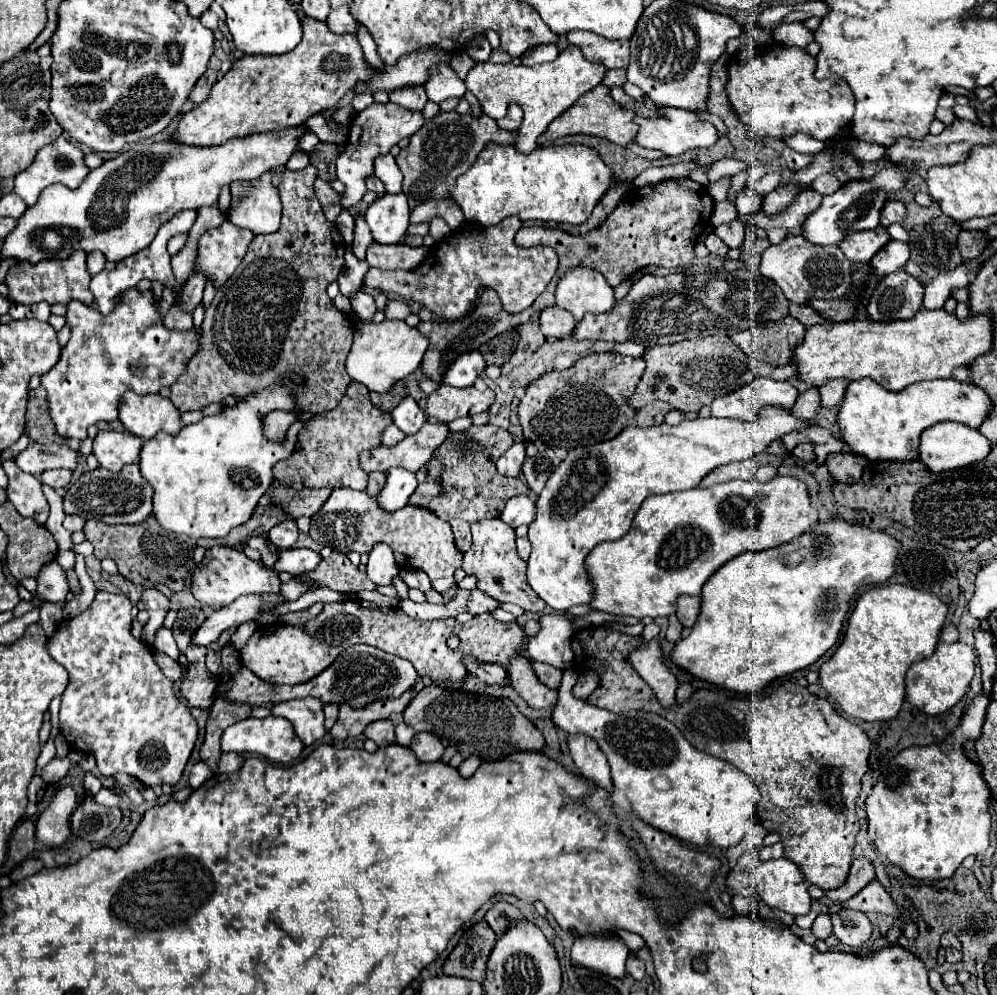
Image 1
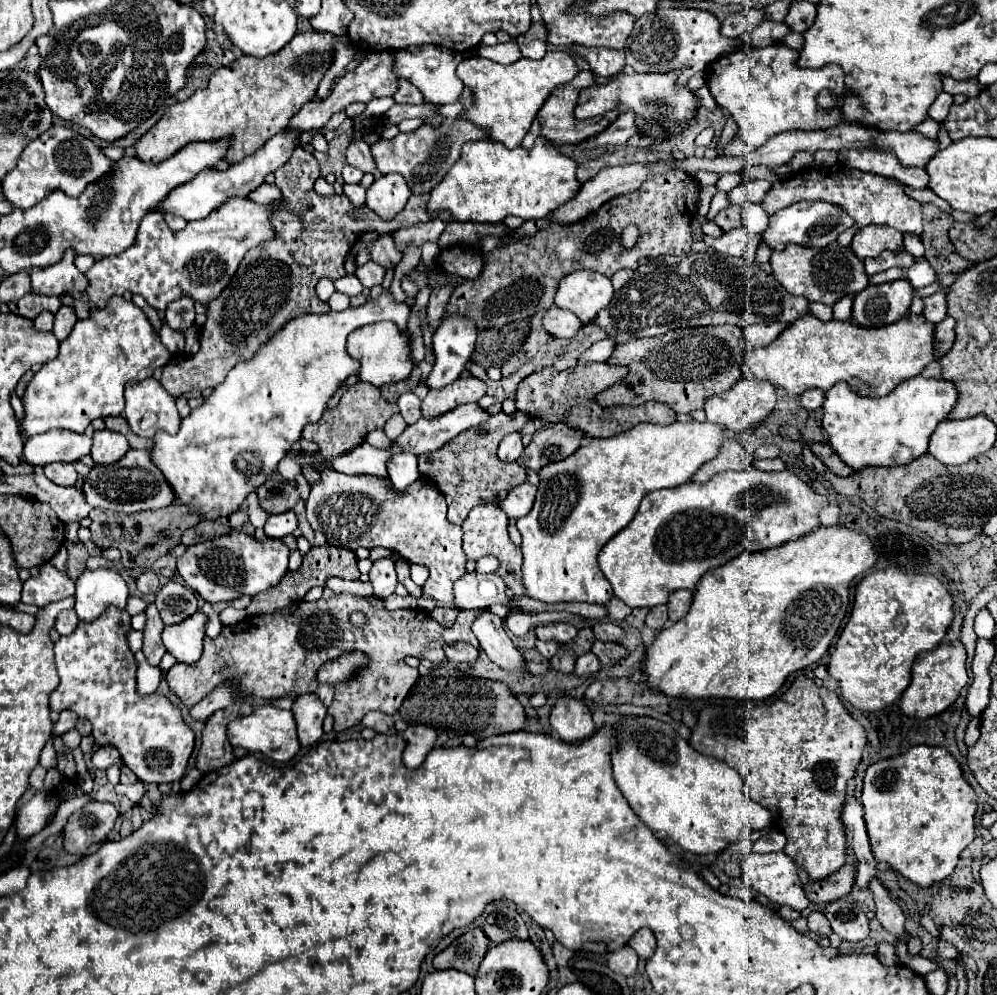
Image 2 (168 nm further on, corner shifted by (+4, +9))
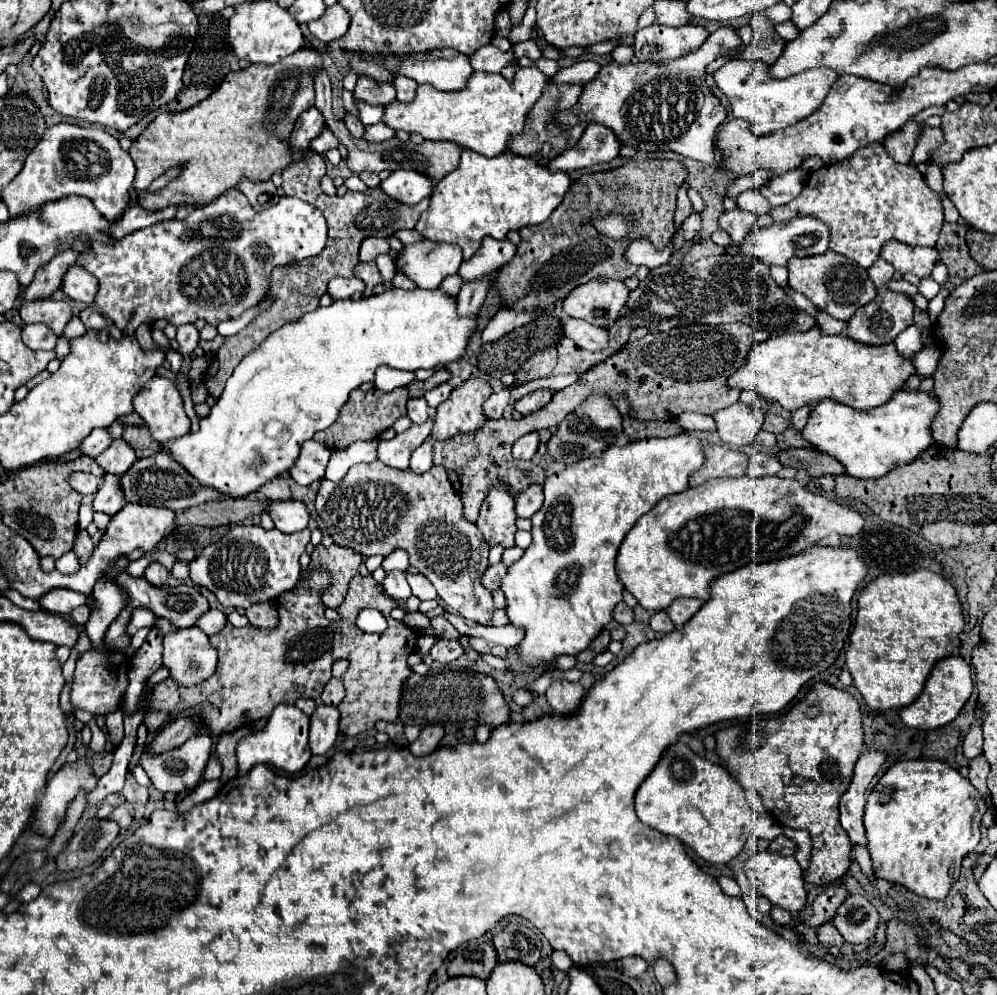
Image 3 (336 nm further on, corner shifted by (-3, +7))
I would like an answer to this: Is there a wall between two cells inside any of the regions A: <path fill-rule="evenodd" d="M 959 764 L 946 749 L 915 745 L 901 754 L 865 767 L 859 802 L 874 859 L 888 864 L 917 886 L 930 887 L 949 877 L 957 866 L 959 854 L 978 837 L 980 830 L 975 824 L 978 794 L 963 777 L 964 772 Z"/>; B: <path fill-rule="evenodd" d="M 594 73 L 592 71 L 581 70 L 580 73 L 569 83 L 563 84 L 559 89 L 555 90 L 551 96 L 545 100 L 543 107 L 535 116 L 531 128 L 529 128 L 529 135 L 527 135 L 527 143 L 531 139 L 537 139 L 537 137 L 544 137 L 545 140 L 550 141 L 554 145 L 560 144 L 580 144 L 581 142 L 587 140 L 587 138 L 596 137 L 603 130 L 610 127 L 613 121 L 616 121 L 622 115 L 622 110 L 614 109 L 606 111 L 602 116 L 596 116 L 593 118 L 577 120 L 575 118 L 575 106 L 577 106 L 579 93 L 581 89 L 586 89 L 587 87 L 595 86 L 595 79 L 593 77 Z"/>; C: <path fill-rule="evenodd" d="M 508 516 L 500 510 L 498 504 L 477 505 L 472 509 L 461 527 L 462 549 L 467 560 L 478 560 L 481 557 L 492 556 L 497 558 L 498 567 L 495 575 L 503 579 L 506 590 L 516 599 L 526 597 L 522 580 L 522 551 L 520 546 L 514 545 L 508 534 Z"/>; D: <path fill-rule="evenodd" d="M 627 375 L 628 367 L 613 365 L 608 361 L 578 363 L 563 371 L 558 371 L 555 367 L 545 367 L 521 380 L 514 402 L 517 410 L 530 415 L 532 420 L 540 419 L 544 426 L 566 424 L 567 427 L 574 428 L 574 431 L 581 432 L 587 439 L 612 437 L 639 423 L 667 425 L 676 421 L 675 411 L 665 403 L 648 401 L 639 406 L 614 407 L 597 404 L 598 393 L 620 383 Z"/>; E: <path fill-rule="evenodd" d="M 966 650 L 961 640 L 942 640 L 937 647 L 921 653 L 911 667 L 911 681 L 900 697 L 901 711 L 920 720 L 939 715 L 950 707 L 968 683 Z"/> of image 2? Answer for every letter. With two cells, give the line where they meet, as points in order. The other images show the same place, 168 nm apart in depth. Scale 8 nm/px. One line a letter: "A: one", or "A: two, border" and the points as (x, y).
A: one
B: one
C: one
D: one
E: one

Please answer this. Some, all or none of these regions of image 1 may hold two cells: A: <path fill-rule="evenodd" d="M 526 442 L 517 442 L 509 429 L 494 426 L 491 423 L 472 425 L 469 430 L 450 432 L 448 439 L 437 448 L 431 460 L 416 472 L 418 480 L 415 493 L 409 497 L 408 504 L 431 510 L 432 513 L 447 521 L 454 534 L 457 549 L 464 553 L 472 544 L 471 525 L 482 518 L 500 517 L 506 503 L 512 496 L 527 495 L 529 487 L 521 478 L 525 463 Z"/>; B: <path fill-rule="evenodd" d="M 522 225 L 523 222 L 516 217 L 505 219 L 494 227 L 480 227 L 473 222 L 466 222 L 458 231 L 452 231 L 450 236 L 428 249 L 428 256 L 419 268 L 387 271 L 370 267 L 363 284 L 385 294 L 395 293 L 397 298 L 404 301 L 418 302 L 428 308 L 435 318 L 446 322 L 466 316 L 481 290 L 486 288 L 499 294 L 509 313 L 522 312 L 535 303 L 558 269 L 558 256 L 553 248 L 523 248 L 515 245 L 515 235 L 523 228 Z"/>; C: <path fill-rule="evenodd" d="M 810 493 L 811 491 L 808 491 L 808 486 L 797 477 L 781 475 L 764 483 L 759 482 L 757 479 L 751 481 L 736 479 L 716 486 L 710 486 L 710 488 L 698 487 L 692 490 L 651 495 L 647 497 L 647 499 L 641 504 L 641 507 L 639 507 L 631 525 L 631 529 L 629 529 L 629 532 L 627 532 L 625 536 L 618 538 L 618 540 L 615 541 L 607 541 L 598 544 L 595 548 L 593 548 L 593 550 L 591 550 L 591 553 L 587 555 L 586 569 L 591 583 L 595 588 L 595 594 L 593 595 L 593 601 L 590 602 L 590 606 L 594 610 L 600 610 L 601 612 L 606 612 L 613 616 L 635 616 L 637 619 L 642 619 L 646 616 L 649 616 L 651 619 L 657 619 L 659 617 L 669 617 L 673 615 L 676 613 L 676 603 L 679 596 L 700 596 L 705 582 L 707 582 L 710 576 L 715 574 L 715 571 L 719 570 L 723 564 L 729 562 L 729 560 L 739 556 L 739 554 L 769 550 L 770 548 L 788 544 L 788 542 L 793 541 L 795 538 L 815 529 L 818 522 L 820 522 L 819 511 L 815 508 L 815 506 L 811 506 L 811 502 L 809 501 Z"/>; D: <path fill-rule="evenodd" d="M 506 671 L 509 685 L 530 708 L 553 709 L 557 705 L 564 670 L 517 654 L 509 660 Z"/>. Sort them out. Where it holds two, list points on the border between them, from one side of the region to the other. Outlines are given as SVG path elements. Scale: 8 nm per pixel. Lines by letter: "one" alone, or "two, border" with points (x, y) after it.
A: two, border (514, 443), (495, 461), (495, 469), (502, 475), (520, 477)
B: one
C: one
D: two, border (532, 661), (531, 666), (536, 676), (549, 687), (557, 690)

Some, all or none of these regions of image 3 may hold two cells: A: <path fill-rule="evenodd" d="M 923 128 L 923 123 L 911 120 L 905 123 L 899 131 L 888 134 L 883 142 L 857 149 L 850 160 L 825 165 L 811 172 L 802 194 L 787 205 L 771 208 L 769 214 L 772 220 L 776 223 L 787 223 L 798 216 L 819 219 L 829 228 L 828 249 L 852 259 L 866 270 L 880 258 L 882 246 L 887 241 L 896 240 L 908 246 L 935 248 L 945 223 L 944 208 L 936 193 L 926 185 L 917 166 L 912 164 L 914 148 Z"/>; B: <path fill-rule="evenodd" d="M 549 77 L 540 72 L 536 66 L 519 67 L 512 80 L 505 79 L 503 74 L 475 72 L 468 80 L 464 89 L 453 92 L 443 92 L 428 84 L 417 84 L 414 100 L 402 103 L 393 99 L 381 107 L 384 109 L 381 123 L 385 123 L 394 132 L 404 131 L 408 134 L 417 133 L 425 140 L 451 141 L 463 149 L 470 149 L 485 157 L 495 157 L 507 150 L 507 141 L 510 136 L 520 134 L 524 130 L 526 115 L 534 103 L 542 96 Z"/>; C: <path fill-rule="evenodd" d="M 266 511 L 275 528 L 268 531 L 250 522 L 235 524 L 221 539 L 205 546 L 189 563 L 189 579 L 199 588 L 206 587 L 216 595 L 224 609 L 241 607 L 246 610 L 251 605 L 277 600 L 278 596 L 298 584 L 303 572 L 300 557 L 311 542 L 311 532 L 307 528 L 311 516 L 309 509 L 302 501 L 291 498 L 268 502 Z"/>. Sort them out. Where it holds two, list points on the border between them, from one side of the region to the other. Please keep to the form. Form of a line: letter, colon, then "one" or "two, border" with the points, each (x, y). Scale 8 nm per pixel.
A: two, border (883, 142), (882, 146), (893, 160), (899, 163), (911, 163)
B: one
C: two, border (275, 528), (287, 533), (307, 528)

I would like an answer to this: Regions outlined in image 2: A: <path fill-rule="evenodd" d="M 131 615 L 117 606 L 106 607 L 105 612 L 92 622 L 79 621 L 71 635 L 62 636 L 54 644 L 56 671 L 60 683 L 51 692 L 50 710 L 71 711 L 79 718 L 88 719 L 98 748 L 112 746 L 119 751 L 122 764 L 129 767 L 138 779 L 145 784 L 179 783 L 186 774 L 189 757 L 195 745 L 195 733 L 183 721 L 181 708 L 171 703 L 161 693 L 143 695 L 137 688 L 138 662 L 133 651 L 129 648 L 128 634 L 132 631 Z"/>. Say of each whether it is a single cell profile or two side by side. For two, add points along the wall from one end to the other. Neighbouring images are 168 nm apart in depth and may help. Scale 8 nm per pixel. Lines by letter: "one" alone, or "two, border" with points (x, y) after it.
A: one

